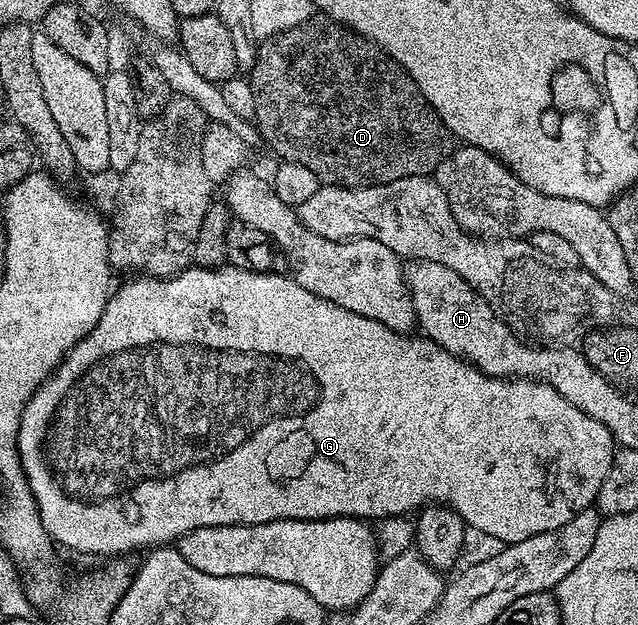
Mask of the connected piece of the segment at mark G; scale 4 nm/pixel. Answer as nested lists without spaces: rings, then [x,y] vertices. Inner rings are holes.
[[[193,265],[193,266],[190,266],[190,267],[188,267],[188,268],[187,268],[187,269],[185,269],[185,271],[179,271],[179,273],[178,273],[178,274],[176,274],[176,275],[174,275],[174,276],[171,276],[171,277],[169,277],[169,278],[166,278],[166,279],[157,279],[157,278],[155,278],[155,277],[132,277],[132,278],[129,278],[129,279],[132,279],[132,280],[130,280],[130,281],[129,281],[129,283],[124,283],[124,284],[122,284],[122,285],[121,285],[121,287],[120,287],[120,284],[119,284],[119,286],[117,286],[117,287],[116,287],[116,288],[115,288],[115,290],[113,290],[113,291],[112,291],[112,292],[111,292],[111,294],[109,294],[109,297],[108,297],[108,304],[107,304],[107,305],[106,305],[106,309],[105,309],[105,310],[104,310],[104,312],[103,312],[103,313],[102,313],[102,317],[101,317],[101,318],[100,318],[100,320],[99,320],[99,321],[98,321],[98,325],[94,325],[94,329],[90,329],[90,333],[89,333],[89,334],[88,334],[88,336],[86,336],[86,337],[85,337],[85,338],[84,338],[84,339],[83,339],[83,340],[82,340],[82,341],[78,341],[78,342],[77,342],[77,343],[76,343],[76,344],[74,344],[74,345],[73,345],[73,346],[72,346],[72,347],[71,347],[71,348],[70,348],[70,350],[69,350],[69,351],[68,351],[68,353],[67,353],[67,355],[65,355],[65,357],[64,357],[64,360],[63,360],[63,361],[61,361],[61,362],[60,362],[60,363],[59,363],[59,365],[57,365],[57,367],[56,367],[56,370],[55,370],[55,371],[53,371],[53,372],[52,372],[52,375],[51,375],[51,376],[50,376],[50,377],[49,377],[49,378],[48,378],[48,380],[46,380],[46,381],[45,381],[45,382],[44,382],[44,384],[43,384],[43,385],[42,385],[42,386],[41,386],[41,387],[39,387],[39,388],[38,388],[38,390],[37,390],[37,391],[36,391],[36,392],[34,392],[34,393],[33,393],[33,395],[32,395],[32,396],[31,396],[31,397],[30,397],[30,401],[26,401],[26,405],[25,405],[25,406],[24,406],[24,408],[23,408],[23,409],[22,409],[22,417],[21,417],[21,418],[20,418],[20,428],[19,428],[19,429],[18,429],[18,437],[17,437],[17,438],[16,438],[16,448],[17,448],[17,449],[18,449],[18,453],[19,453],[19,454],[20,454],[20,464],[21,464],[21,465],[22,465],[22,469],[23,469],[23,470],[24,470],[24,476],[25,476],[25,477],[26,477],[26,481],[27,481],[27,482],[28,482],[28,484],[29,484],[29,485],[30,485],[30,493],[31,493],[31,494],[32,494],[32,496],[33,496],[33,497],[34,497],[34,501],[35,501],[35,502],[36,502],[36,507],[37,507],[37,508],[38,508],[38,509],[39,509],[39,510],[40,510],[40,516],[41,516],[41,517],[42,517],[42,525],[43,525],[43,526],[44,526],[44,528],[45,528],[45,529],[46,529],[46,533],[47,533],[47,534],[48,534],[48,536],[50,536],[50,538],[51,538],[51,539],[52,539],[52,541],[53,541],[53,543],[55,543],[55,544],[57,544],[57,545],[59,545],[59,546],[60,546],[60,547],[61,547],[61,548],[64,548],[64,547],[69,547],[69,549],[70,549],[70,550],[72,550],[72,551],[81,551],[81,553],[82,553],[82,554],[84,554],[84,555],[108,555],[108,556],[104,556],[104,557],[124,557],[124,556],[127,556],[127,555],[128,555],[128,554],[129,554],[129,553],[128,553],[128,552],[127,552],[127,551],[136,551],[136,550],[138,550],[138,549],[139,549],[139,547],[144,547],[144,548],[143,548],[143,549],[155,549],[155,548],[157,548],[157,547],[159,547],[159,546],[161,546],[161,545],[168,545],[168,544],[171,544],[171,543],[172,543],[172,542],[173,542],[173,541],[176,541],[176,540],[179,540],[179,538],[180,538],[180,536],[181,536],[181,535],[188,535],[188,534],[190,534],[190,533],[191,533],[191,531],[193,531],[193,530],[194,530],[194,529],[198,529],[198,528],[199,528],[199,527],[213,527],[213,526],[214,526],[214,525],[238,525],[238,524],[239,524],[239,523],[244,523],[244,524],[246,524],[246,526],[247,526],[247,527],[249,527],[249,526],[250,526],[250,525],[262,525],[262,524],[263,524],[263,523],[265,523],[265,522],[266,522],[266,521],[278,521],[278,520],[279,520],[279,519],[336,519],[336,518],[338,518],[338,517],[339,517],[339,516],[340,516],[340,515],[347,515],[347,516],[348,516],[348,518],[349,518],[349,519],[363,519],[363,520],[365,520],[365,521],[373,521],[373,520],[372,520],[372,519],[376,519],[376,520],[375,520],[375,521],[383,521],[383,520],[385,520],[385,519],[391,519],[391,518],[393,518],[393,517],[404,517],[404,516],[407,516],[407,515],[408,515],[408,514],[409,514],[409,513],[412,513],[412,512],[415,512],[415,511],[416,511],[416,510],[417,510],[417,509],[420,509],[420,508],[423,508],[423,507],[424,507],[424,506],[425,506],[425,505],[432,505],[432,504],[436,504],[436,505],[447,505],[447,506],[449,506],[449,507],[453,507],[453,509],[455,509],[455,510],[456,510],[456,512],[457,512],[457,513],[459,513],[459,514],[460,514],[460,516],[462,516],[462,518],[464,518],[464,521],[465,521],[465,524],[467,524],[467,526],[468,526],[468,527],[469,527],[469,528],[471,528],[471,530],[472,530],[472,527],[473,527],[473,529],[474,529],[474,530],[476,530],[476,531],[481,531],[481,533],[482,533],[482,534],[484,534],[484,535],[489,535],[489,537],[490,537],[490,538],[492,538],[492,539],[501,539],[501,541],[500,541],[500,543],[501,543],[501,544],[504,544],[504,545],[507,545],[507,544],[511,544],[511,543],[516,543],[516,542],[520,542],[520,541],[525,541],[525,540],[526,540],[526,538],[528,538],[528,537],[533,537],[533,536],[537,536],[537,535],[538,535],[538,533],[545,533],[545,532],[547,532],[547,531],[550,531],[550,530],[554,530],[554,529],[556,529],[556,528],[557,528],[557,527],[558,527],[558,526],[562,526],[562,525],[564,525],[564,524],[566,524],[566,522],[568,522],[568,521],[570,521],[570,519],[571,519],[571,518],[574,518],[574,517],[575,517],[575,515],[576,515],[576,514],[578,514],[578,513],[579,513],[579,511],[582,511],[582,510],[586,510],[586,509],[588,509],[588,508],[591,508],[591,507],[592,507],[592,506],[593,506],[593,504],[595,504],[595,501],[596,501],[596,498],[597,498],[597,497],[598,497],[598,489],[602,489],[602,481],[606,481],[606,473],[610,473],[610,465],[611,465],[611,464],[612,464],[612,457],[613,457],[613,454],[614,454],[614,440],[613,440],[613,438],[612,438],[612,434],[611,434],[611,433],[610,433],[610,429],[606,429],[606,425],[602,425],[602,421],[594,421],[594,417],[590,417],[590,416],[589,416],[589,415],[587,415],[587,414],[586,414],[586,413],[582,413],[582,409],[574,409],[574,405],[570,405],[570,401],[566,401],[566,397],[562,397],[562,396],[561,396],[561,395],[559,395],[559,393],[558,393],[558,392],[557,392],[557,391],[556,391],[556,390],[554,390],[554,388],[552,388],[552,387],[549,387],[549,386],[548,386],[548,384],[546,384],[546,383],[541,383],[541,382],[539,382],[539,381],[537,381],[537,380],[535,380],[535,379],[495,379],[495,378],[494,378],[494,377],[493,377],[493,375],[487,375],[487,374],[486,374],[486,373],[482,373],[482,372],[481,372],[481,371],[480,371],[480,370],[479,370],[479,369],[478,369],[478,368],[477,368],[477,367],[475,367],[475,365],[474,365],[474,364],[472,364],[472,363],[467,363],[467,362],[466,362],[466,360],[464,360],[464,359],[458,359],[458,358],[456,358],[456,356],[454,356],[454,355],[452,355],[452,354],[450,354],[450,352],[449,352],[449,351],[447,351],[447,350],[446,350],[446,349],[442,349],[442,348],[441,348],[441,347],[439,347],[439,346],[438,346],[438,344],[436,344],[436,343],[435,343],[435,341],[433,341],[433,340],[432,340],[432,339],[430,339],[430,338],[427,338],[427,337],[419,337],[419,338],[420,338],[420,339],[415,339],[415,337],[414,337],[414,336],[415,336],[415,334],[412,334],[412,333],[404,333],[404,334],[401,334],[401,332],[398,332],[398,331],[392,331],[392,330],[391,330],[391,329],[389,329],[389,327],[387,327],[387,326],[386,326],[386,325],[382,325],[382,324],[381,324],[381,323],[379,323],[379,322],[378,322],[378,321],[374,321],[374,320],[373,320],[373,319],[371,319],[371,318],[370,318],[370,317],[362,317],[362,316],[361,316],[361,315],[359,315],[359,314],[358,314],[358,313],[354,313],[354,312],[353,312],[353,311],[351,311],[351,310],[350,310],[350,309],[342,309],[342,305],[334,305],[334,301],[326,301],[326,300],[325,300],[325,299],[323,299],[323,298],[322,298],[322,297],[318,297],[318,296],[317,296],[317,295],[315,295],[315,294],[314,294],[314,293],[310,293],[310,289],[302,289],[302,285],[298,285],[298,284],[297,284],[297,283],[296,283],[296,281],[295,281],[295,279],[293,279],[293,278],[291,278],[291,277],[289,277],[289,276],[288,276],[288,275],[287,275],[287,274],[284,274],[284,273],[273,273],[273,272],[270,272],[270,271],[247,271],[247,270],[246,270],[246,269],[238,269],[238,268],[237,268],[237,267],[233,267],[233,266],[231,266],[231,265],[225,265],[225,266],[222,266],[222,267],[214,267],[214,268],[211,268],[211,267],[198,267],[198,266],[195,266],[195,265]]]

